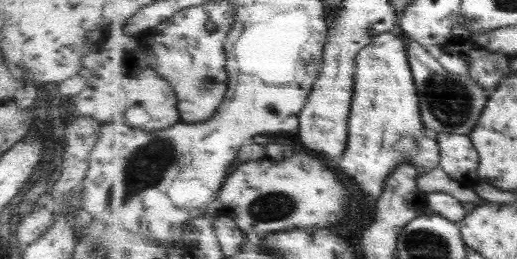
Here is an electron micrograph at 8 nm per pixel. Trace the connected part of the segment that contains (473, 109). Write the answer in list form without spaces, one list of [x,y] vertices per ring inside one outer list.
[[[398,23],[395,31],[399,32],[399,37],[405,39],[410,48],[410,64],[417,83],[418,95],[421,97],[422,119],[428,131],[436,139],[442,132],[462,135],[474,132],[482,120],[492,92],[486,91],[471,73],[450,73],[424,45],[402,29],[401,23]]]

